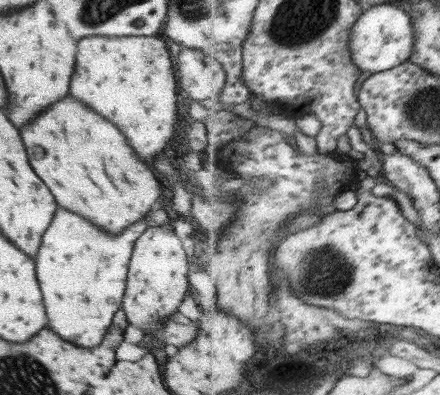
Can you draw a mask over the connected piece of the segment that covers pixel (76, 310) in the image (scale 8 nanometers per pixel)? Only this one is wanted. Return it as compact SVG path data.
M55 210L55 216L47 230L41 234L39 248L34 258L35 276L41 293L47 326L51 332L55 332L61 340L71 342L81 348L93 348L101 342L103 334L107 332L111 318L115 310L119 310L121 296L126 285L126 270L130 259L134 240L146 230L145 219L140 219L129 224L121 234L105 234L93 224L87 224L89 220L81 220L79 216L63 210Z

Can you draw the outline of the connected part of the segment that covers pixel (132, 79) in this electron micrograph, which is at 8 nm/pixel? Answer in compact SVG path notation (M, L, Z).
M87 36L77 42L75 72L69 84L69 96L91 108L95 114L111 122L129 142L139 160L153 160L168 151L180 130L182 103L178 96L174 61L164 41L158 36Z

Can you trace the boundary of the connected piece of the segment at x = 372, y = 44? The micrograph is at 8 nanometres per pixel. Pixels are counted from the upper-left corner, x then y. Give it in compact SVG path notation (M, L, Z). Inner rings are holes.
M383 4L371 8L365 16L355 22L351 30L351 41L349 42L353 61L363 70L365 75L385 72L411 61L411 56L415 52L415 28L413 28L413 18L393 6L393 4Z

